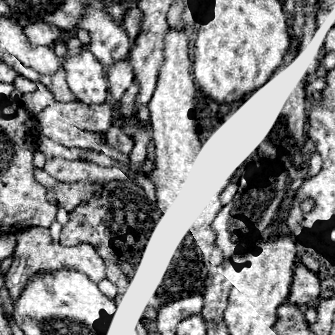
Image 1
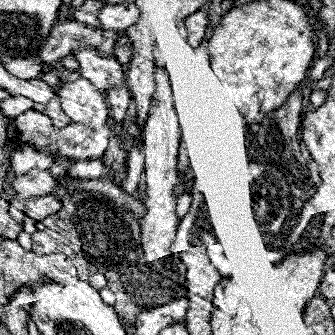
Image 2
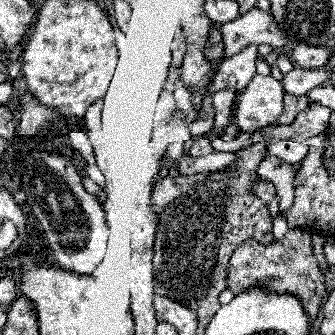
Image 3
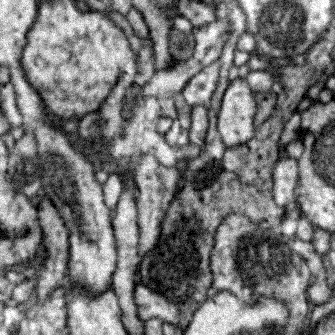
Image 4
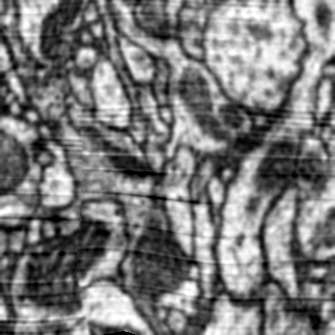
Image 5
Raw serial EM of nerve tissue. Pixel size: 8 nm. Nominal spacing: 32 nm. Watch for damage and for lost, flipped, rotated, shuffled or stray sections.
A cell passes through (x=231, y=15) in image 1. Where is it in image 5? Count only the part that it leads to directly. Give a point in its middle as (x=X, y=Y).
(x=253, y=48)

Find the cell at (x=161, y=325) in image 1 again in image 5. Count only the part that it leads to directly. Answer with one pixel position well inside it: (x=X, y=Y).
(x=186, y=299)

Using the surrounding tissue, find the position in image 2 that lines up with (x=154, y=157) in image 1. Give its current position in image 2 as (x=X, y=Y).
(x=143, y=188)

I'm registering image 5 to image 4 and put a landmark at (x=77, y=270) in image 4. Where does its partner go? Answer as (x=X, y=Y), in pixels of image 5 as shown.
(x=254, y=267)

